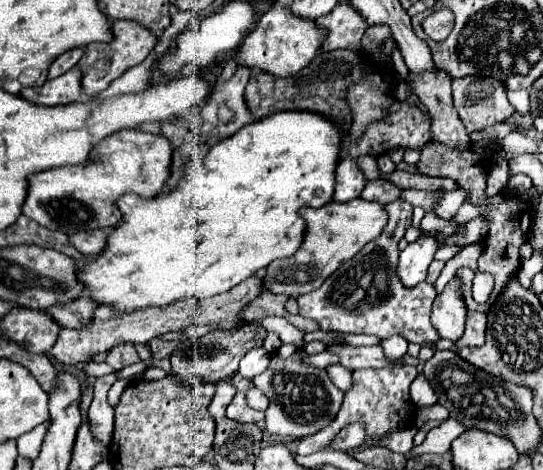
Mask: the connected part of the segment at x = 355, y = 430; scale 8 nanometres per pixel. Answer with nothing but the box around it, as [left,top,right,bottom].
[329,422,367,452]

